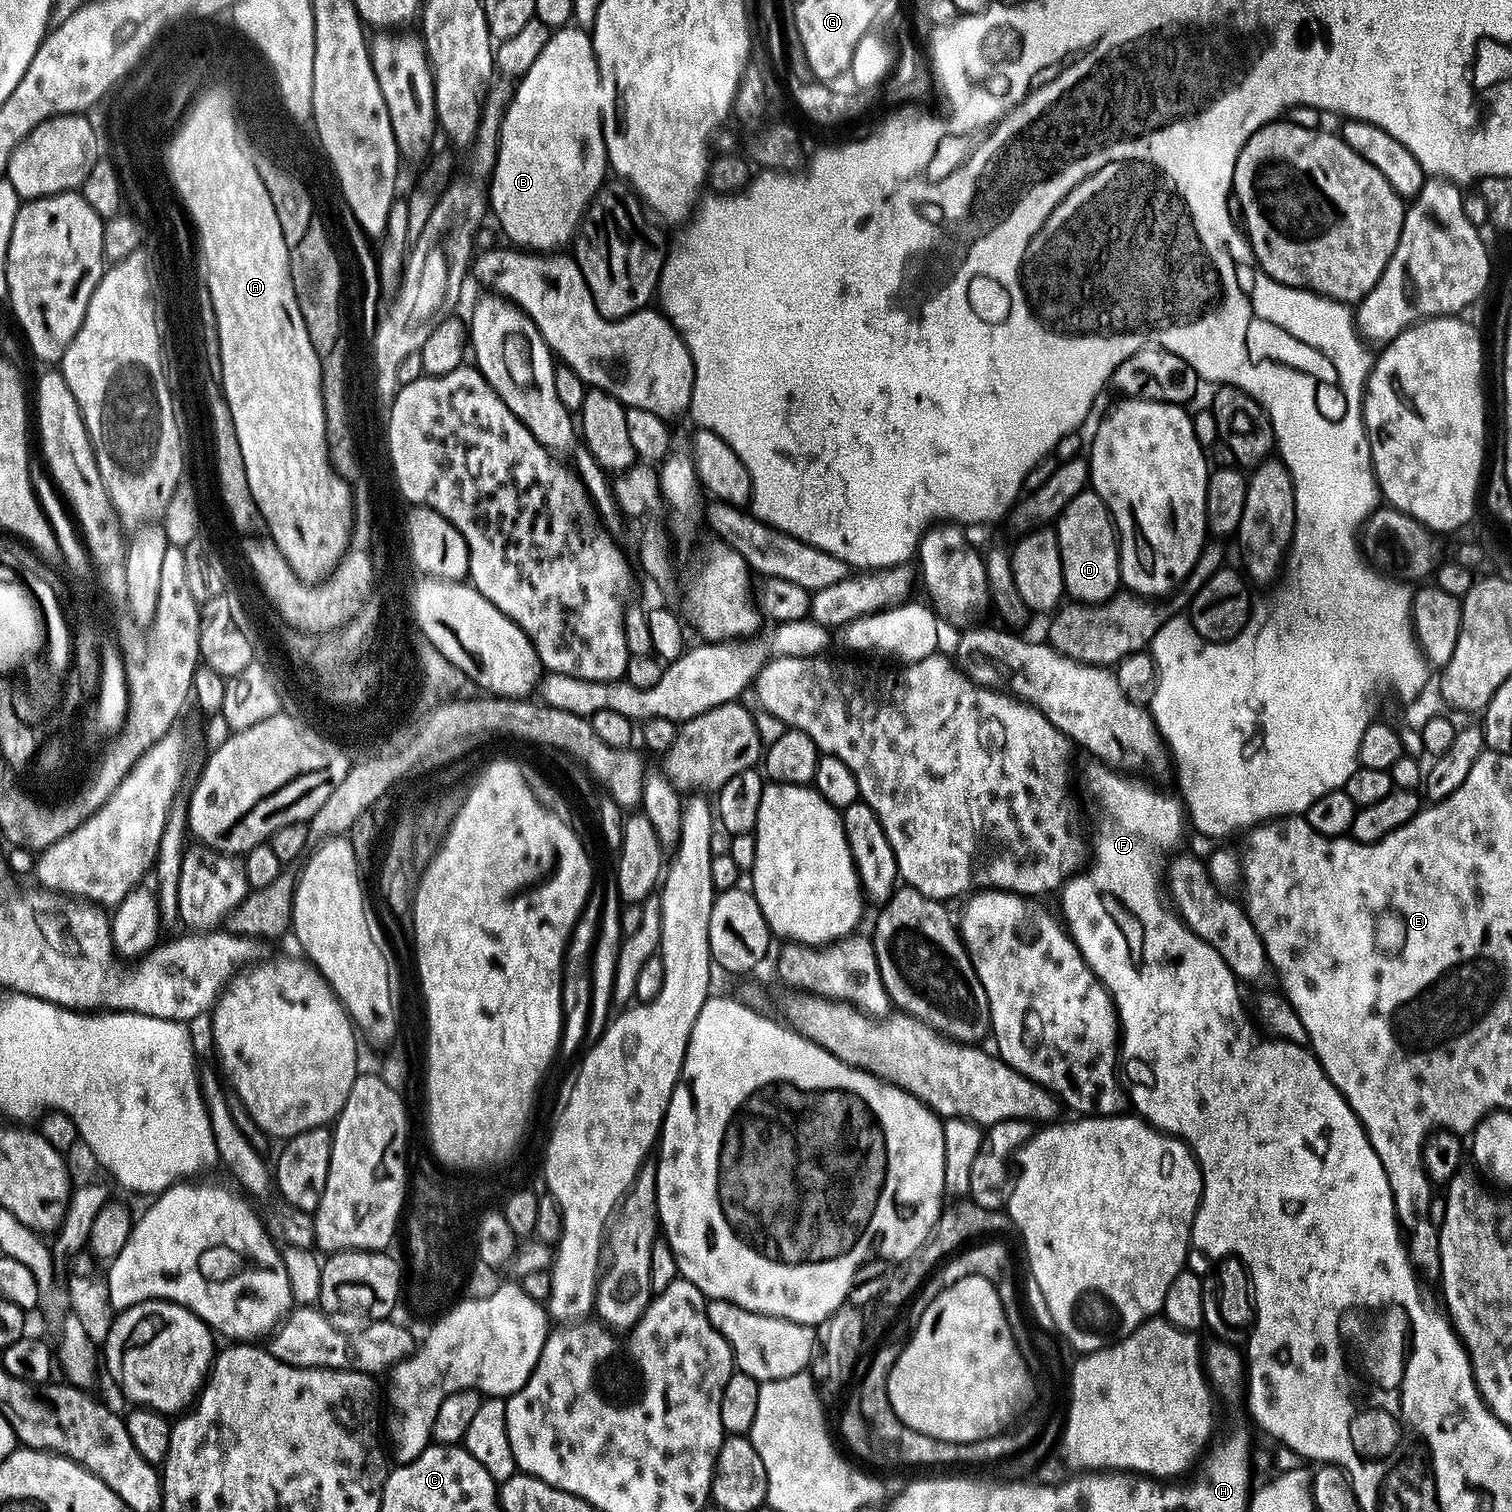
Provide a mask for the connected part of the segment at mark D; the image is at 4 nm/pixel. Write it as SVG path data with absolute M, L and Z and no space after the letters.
M1079 492L1062 509L1054 521L1062 558L1064 591L1073 601L1082 604L1100 604L1108 600L1121 587L1120 549L1112 523L1112 515L1096 492Z

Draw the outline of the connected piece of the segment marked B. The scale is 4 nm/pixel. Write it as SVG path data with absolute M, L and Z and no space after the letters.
M579 26L555 29L534 66L519 77L517 84L520 85L515 85L500 127L500 149L488 185L490 212L500 223L499 231L504 231L515 247L552 254L563 249L560 248L563 244L573 243L584 213L604 187L604 175L610 172L602 107L606 93L600 85L600 71L591 35Z

